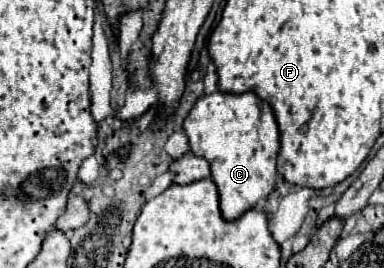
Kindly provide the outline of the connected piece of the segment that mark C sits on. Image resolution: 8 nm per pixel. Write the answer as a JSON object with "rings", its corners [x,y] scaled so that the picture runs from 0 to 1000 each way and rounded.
{"rings":[[[560,340],[549,354],[513,369],[513,384],[503,392],[503,407],[492,414],[492,429],[477,459],[477,481],[492,511],[497,563],[513,586],[539,593],[549,616],[549,668],[560,675],[560,690],[570,705],[570,772],[576,772],[576,802],[586,817],[596,817],[596,825],[617,817],[643,780],[664,772],[674,757],[674,743],[695,735],[711,713],[716,660],[721,660],[716,601],[721,601],[721,571],[727,571],[727,474],[716,451],[716,422],[695,377],[674,369],[654,340],[622,347],[622,354]]]}

